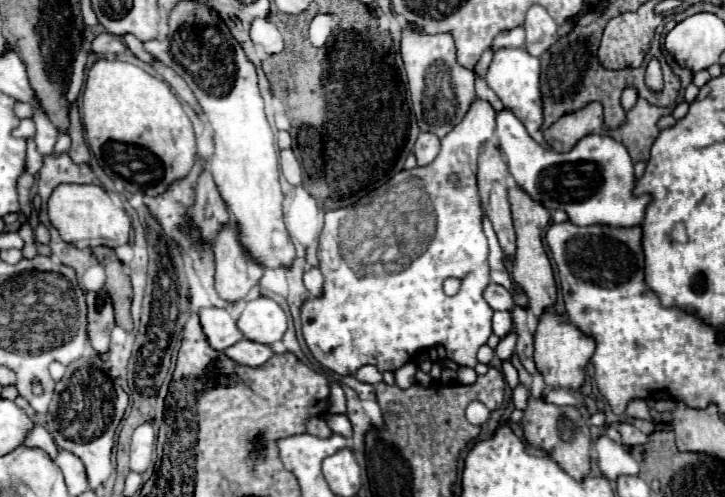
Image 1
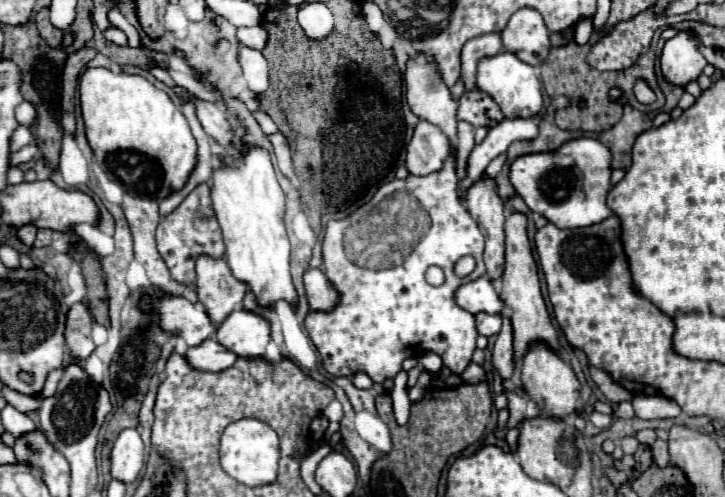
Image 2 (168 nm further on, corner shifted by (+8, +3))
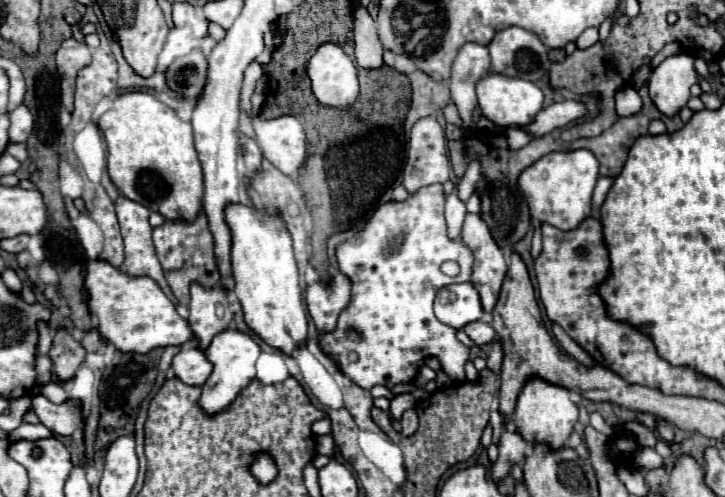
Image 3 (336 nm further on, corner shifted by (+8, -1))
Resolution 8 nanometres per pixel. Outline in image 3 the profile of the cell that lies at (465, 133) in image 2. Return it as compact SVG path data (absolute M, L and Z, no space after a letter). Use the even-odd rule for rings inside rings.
M466 43L452 65L452 77L450 77L450 97L454 105L460 111L462 117L462 129L472 129L472 111L478 107L474 87L480 77L488 73L490 55L484 45L478 43Z

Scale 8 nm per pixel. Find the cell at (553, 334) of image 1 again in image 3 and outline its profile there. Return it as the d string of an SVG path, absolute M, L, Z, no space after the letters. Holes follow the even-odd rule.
M532 379L524 385L514 411L514 425L516 431L524 437L524 441L534 445L542 443L548 445L552 451L558 451L566 445L576 421L578 421L578 407L570 401L568 389L550 385L542 379Z

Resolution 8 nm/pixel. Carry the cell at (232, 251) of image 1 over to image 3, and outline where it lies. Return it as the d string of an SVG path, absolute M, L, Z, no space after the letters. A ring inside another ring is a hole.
M198 283L190 285L190 315L188 325L198 339L198 347L206 349L216 333L228 329L232 311L228 307L228 293L224 289L204 289Z

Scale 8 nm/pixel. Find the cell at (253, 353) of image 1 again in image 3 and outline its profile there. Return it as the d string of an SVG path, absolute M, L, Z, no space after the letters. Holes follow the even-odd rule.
M188 347L182 349L174 361L172 361L172 369L176 373L176 377L192 387L202 387L204 381L210 377L212 373L212 363L204 357L204 351L198 347Z

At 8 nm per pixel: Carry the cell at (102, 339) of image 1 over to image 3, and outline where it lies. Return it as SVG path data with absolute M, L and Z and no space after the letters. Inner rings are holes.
M58 329L50 347L50 359L52 359L52 371L58 377L58 381L68 381L74 377L76 369L84 361L84 347L72 339L64 329Z

